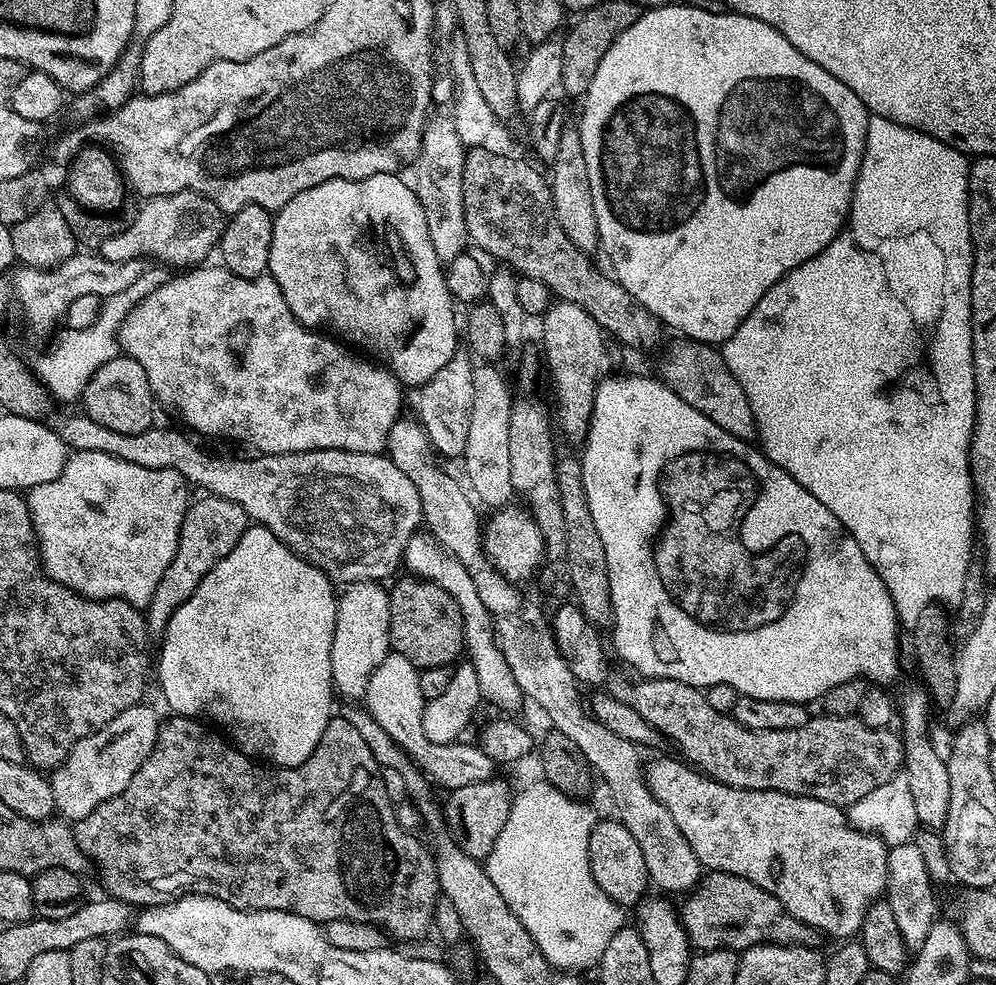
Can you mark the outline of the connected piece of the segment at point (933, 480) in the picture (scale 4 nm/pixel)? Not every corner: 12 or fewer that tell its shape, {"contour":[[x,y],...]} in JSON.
{"contour":[[869,115],[722,345],[904,626],[973,567],[965,153]]}

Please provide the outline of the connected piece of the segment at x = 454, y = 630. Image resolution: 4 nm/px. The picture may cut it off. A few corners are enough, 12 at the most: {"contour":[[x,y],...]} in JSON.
{"contour":[[397,579],[388,639],[419,670],[459,661],[464,617],[442,586]]}

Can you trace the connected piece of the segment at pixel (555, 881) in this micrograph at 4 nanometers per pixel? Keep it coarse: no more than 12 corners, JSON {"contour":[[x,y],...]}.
{"contour":[[515,793],[487,872],[553,969],[595,969],[625,909],[598,816]]}

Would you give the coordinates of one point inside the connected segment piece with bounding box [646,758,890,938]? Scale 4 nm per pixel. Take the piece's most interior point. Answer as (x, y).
(828, 874)

